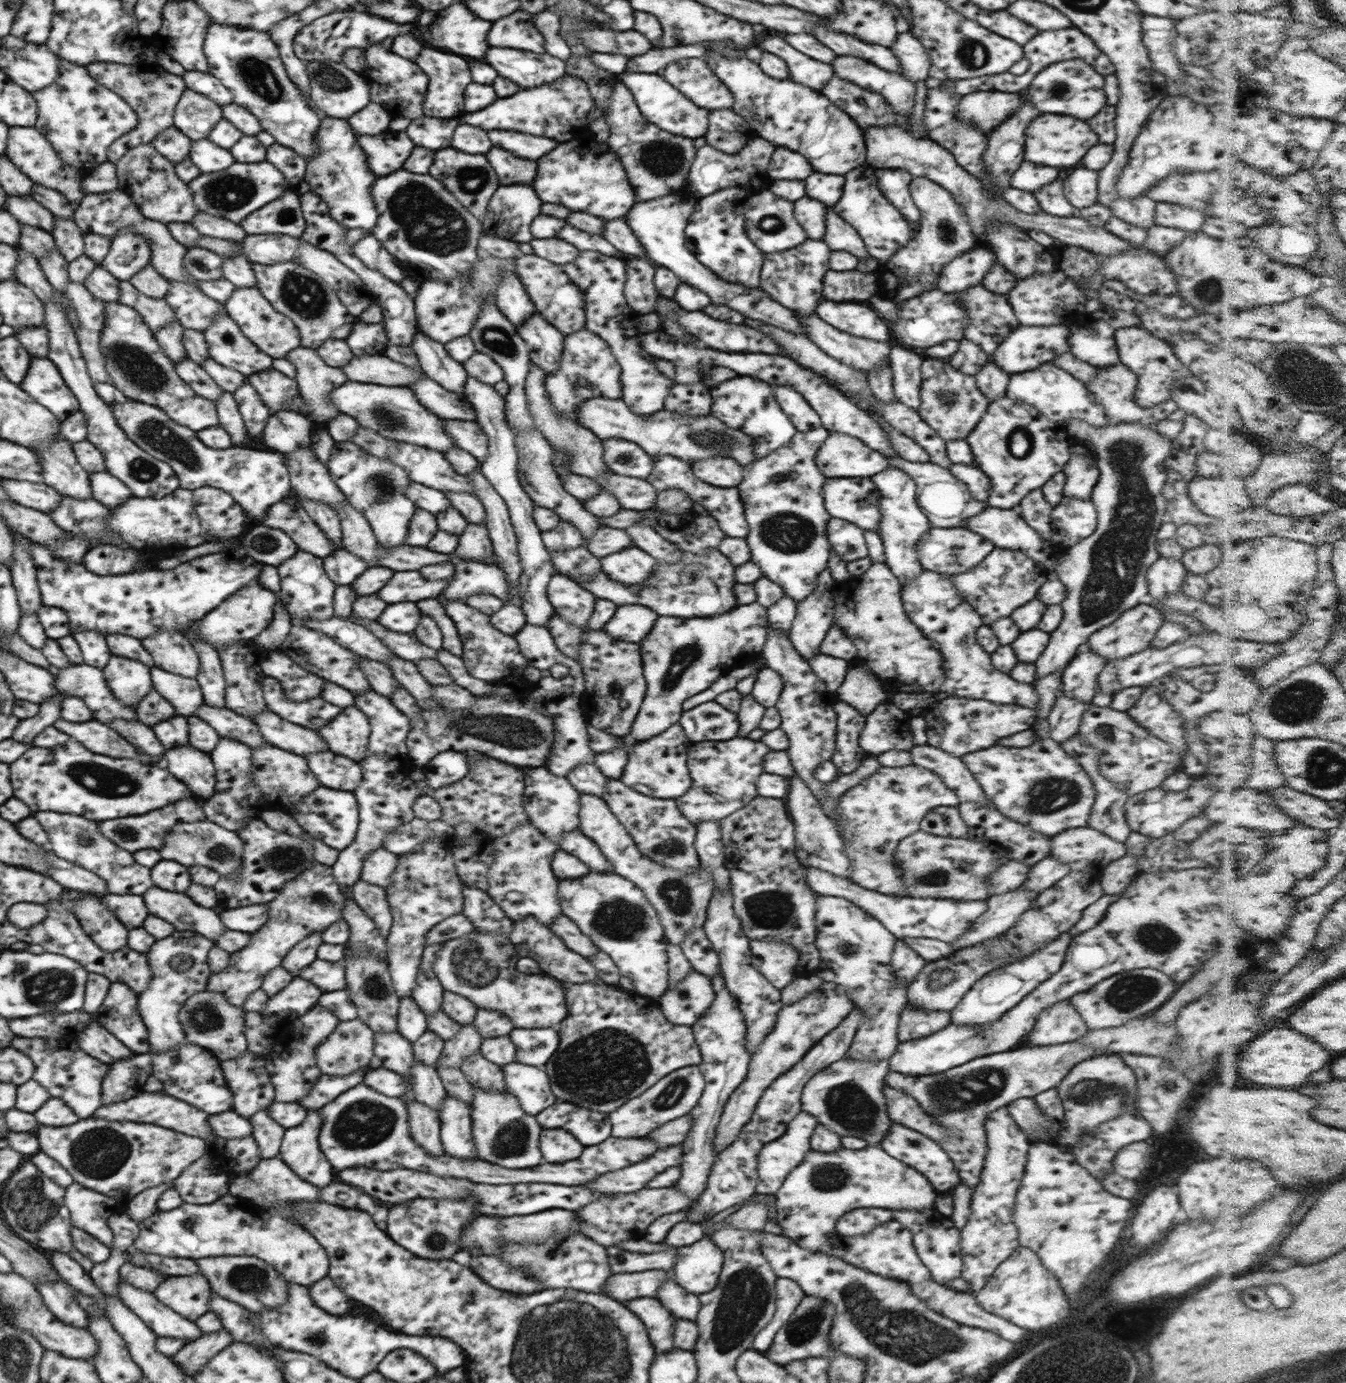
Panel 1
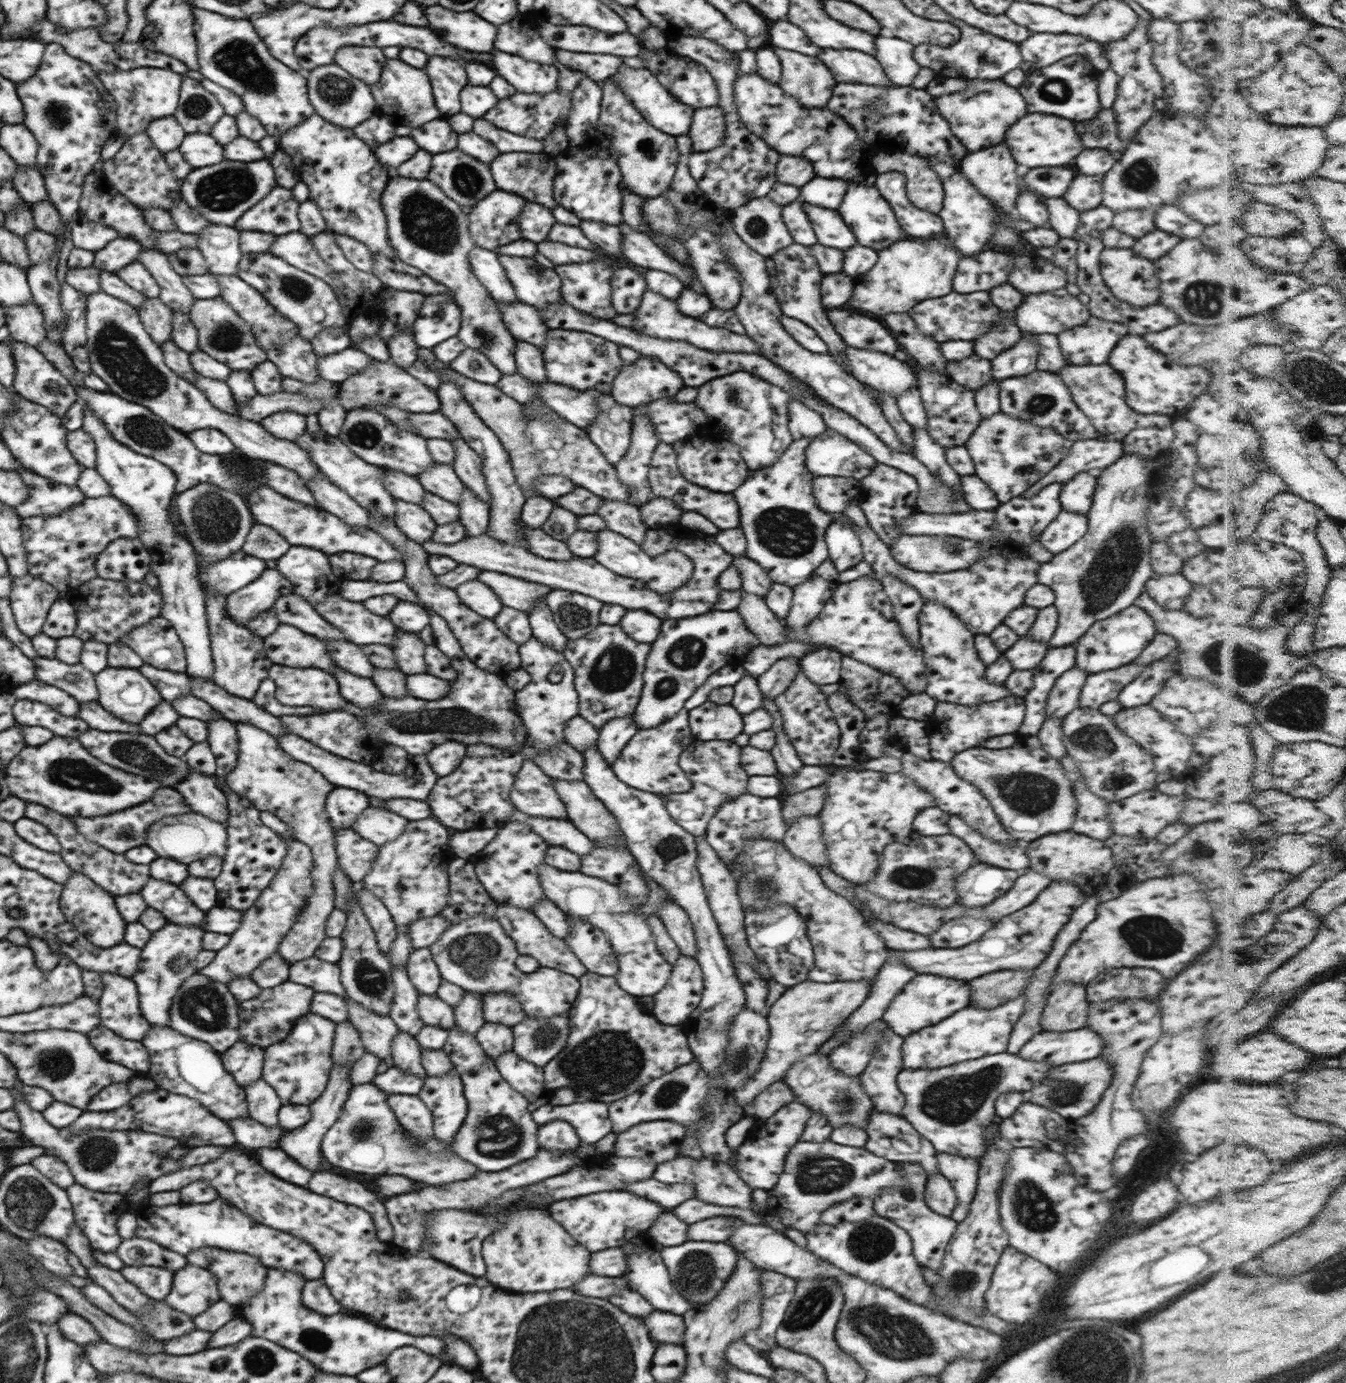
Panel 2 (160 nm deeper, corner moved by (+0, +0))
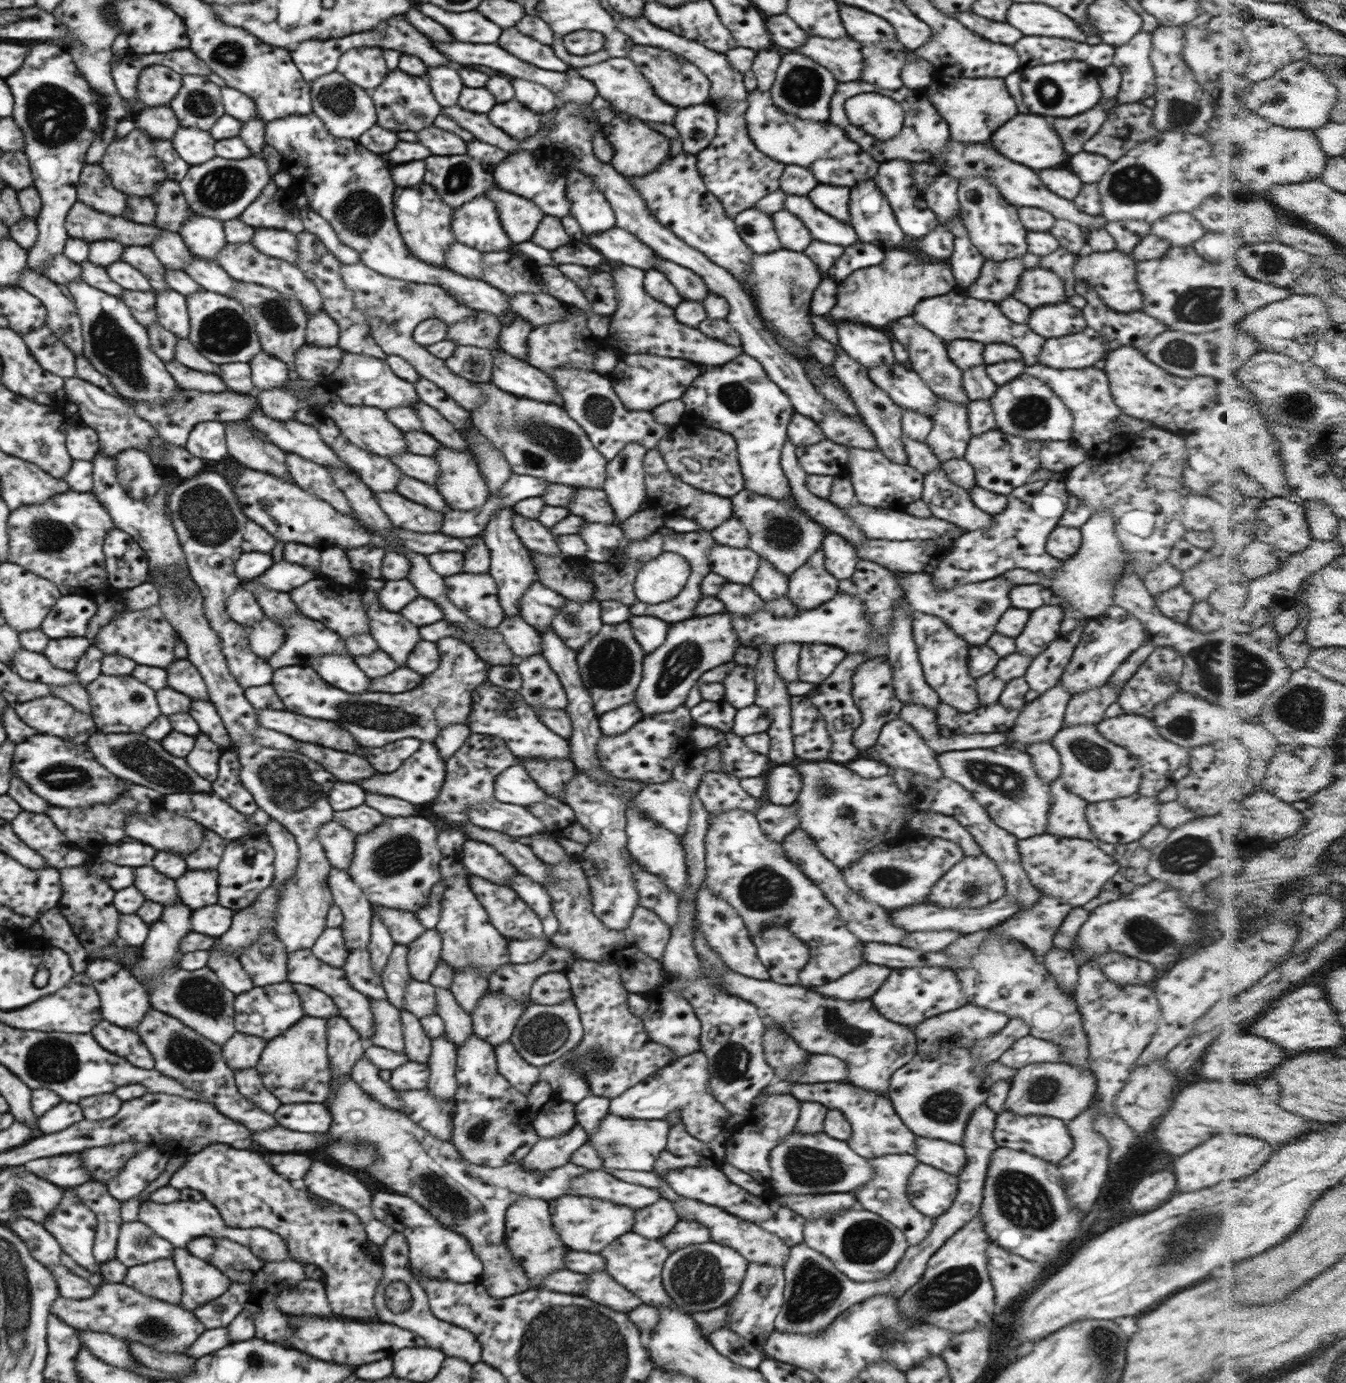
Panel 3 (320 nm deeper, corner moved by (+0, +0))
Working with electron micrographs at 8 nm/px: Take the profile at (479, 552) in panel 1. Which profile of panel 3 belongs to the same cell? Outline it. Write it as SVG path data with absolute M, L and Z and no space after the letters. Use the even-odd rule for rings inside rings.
M442 445L433 457L439 466L435 489L444 497L450 510L467 511L482 508L490 495L489 484L483 475L477 456L470 450L459 451Z

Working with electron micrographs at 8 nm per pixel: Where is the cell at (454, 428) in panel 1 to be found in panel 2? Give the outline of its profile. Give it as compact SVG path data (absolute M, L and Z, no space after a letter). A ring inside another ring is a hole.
M440 411L428 414L410 413L408 419L413 430L422 438L444 439L450 442L452 439L461 438L458 429Z

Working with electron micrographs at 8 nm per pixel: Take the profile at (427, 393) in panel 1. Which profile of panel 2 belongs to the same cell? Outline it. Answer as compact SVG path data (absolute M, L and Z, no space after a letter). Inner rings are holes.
M390 361L370 363L359 373L348 378L346 385L340 385L337 392L341 396L341 404L347 411L360 409L365 404L369 404L371 408L379 404L391 404L410 413L428 414L438 412L441 405L439 396L432 388L428 388L428 385L422 384L422 381Z

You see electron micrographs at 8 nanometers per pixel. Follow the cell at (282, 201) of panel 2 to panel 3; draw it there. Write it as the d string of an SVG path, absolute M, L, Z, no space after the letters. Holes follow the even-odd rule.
M272 181L258 195L258 199L242 212L239 220L255 229L286 229L292 234L304 231L299 208L289 199L287 190Z

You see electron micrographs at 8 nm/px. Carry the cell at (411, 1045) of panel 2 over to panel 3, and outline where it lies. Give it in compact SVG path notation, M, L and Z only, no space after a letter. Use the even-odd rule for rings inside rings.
M387 998L369 999L374 1017L374 1032L371 1041L374 1046L405 1053L403 1024L400 1010Z

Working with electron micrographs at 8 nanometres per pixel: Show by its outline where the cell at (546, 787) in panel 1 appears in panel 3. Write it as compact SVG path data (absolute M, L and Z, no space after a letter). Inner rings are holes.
M521 765L506 768L495 778L494 796L497 801L528 807L542 802L549 795L538 786Z

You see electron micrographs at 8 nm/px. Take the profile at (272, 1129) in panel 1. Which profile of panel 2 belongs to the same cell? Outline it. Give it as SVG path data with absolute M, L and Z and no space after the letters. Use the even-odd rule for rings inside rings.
M262 1078L247 1084L243 1089L246 1094L249 1118L260 1122L264 1127L276 1128L279 1122L276 1114L282 1106L276 1091Z

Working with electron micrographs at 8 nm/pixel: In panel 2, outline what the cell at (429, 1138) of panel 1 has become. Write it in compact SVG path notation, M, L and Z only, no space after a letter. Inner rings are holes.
M386 1094L392 1113L396 1115L398 1123L402 1125L406 1133L422 1142L428 1142L430 1138L435 1137L432 1112L418 1095Z

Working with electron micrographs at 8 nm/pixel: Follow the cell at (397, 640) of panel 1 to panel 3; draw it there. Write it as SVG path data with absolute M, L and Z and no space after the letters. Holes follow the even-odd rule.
M323 575L314 577L302 586L293 588L289 592L292 602L299 612L312 620L322 621L329 630L336 632L342 639L358 634L370 635L370 621L366 617L360 595L354 593L349 586L342 585L337 581L325 580Z

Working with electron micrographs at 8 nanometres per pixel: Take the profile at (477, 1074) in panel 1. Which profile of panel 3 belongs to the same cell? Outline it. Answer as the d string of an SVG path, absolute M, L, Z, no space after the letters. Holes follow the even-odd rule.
M435 988L437 1015L445 1023L445 1035L456 1048L472 1035L471 1016L458 1004L453 992L445 988Z

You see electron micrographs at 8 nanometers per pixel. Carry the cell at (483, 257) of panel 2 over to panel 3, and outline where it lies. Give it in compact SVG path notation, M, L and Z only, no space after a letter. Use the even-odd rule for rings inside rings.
M458 242L445 250L445 266L456 274L472 280L482 280L484 268L481 265L482 252Z

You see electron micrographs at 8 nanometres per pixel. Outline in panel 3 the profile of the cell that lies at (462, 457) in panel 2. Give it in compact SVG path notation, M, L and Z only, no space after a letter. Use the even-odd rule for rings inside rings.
M422 401L412 404L412 407L418 412L418 417L422 421L422 431L431 434L444 446L459 451L469 450L468 443L463 436L435 408Z

